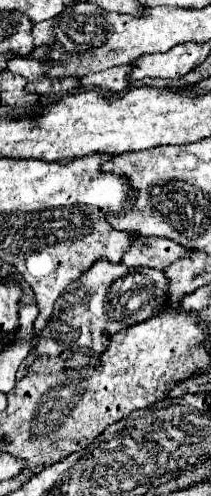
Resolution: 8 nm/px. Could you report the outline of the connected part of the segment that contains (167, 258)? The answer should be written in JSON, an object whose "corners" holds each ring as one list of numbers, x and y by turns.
{"corners":[[137,236,137,242,133,242,131,250,125,252,123,262,129,268,147,266,147,268,155,268,155,270,165,270,173,262,177,262,193,252,195,250,189,250,189,248,179,246,175,242,169,242,165,238,141,238,141,236]]}

